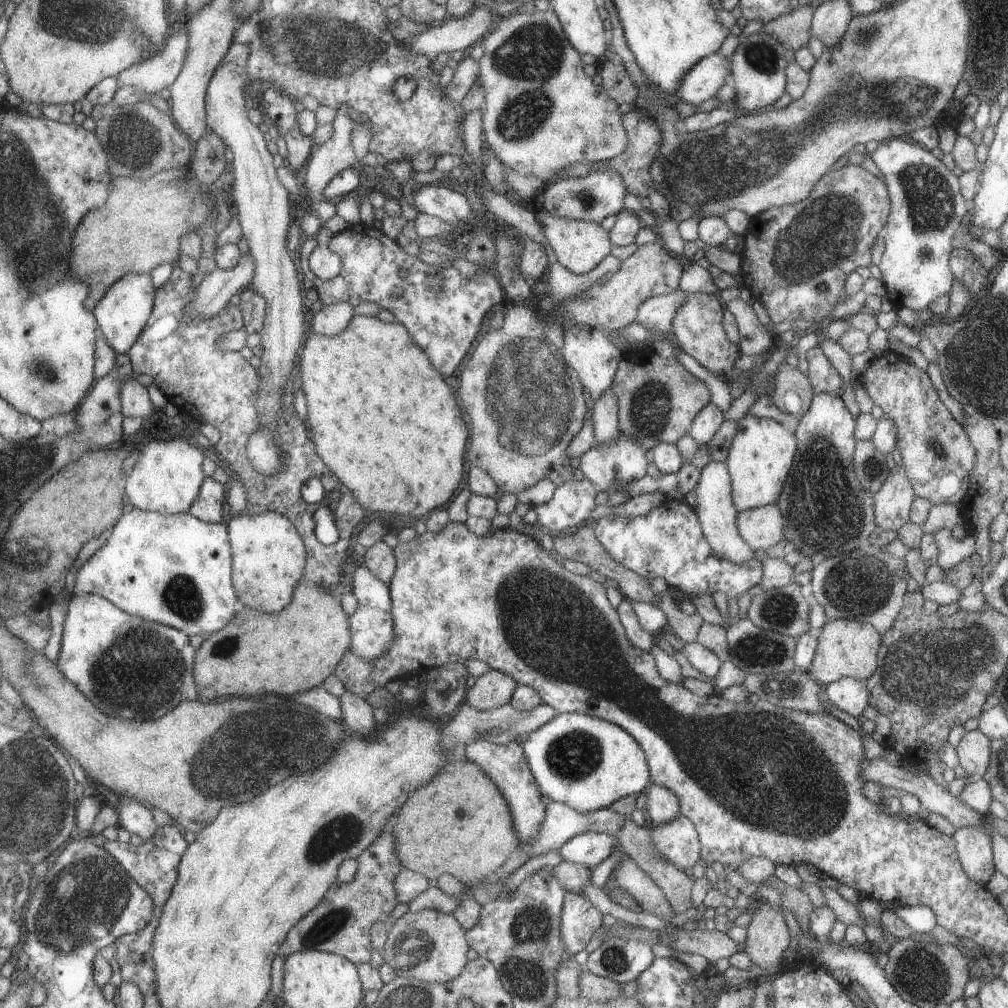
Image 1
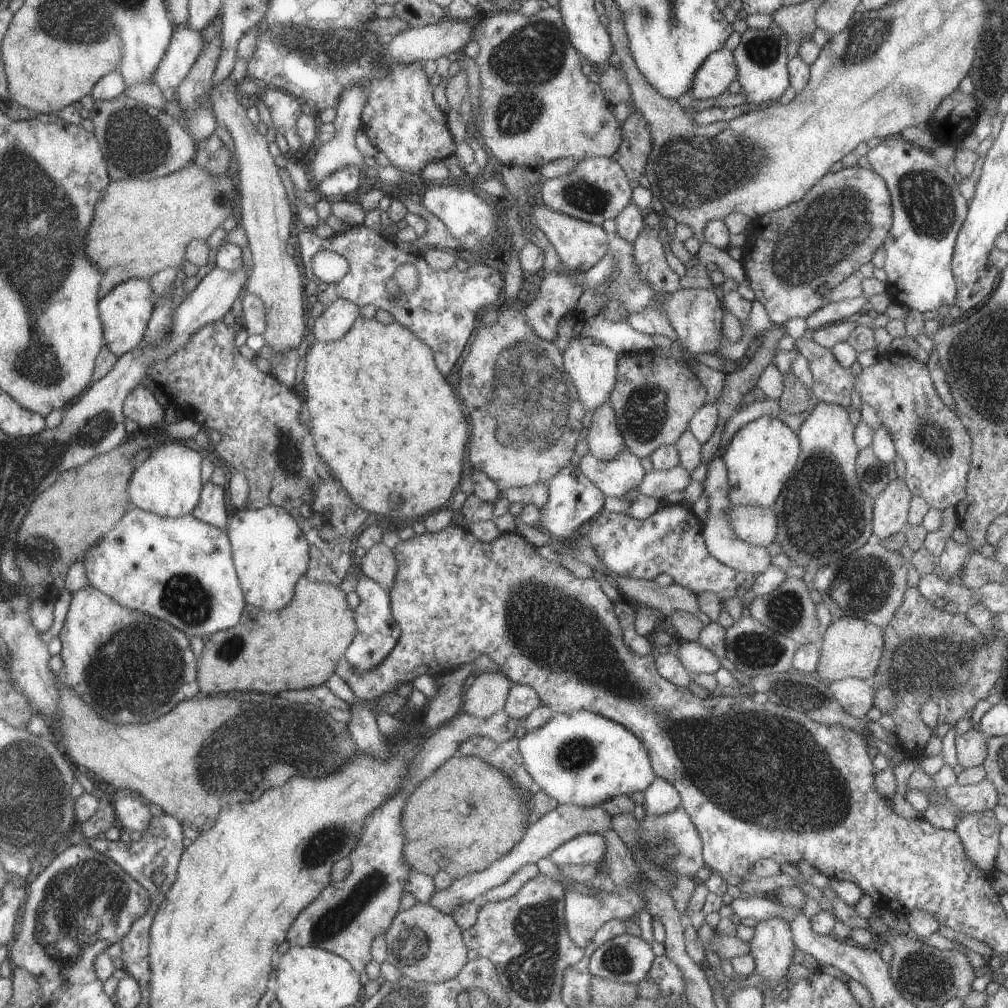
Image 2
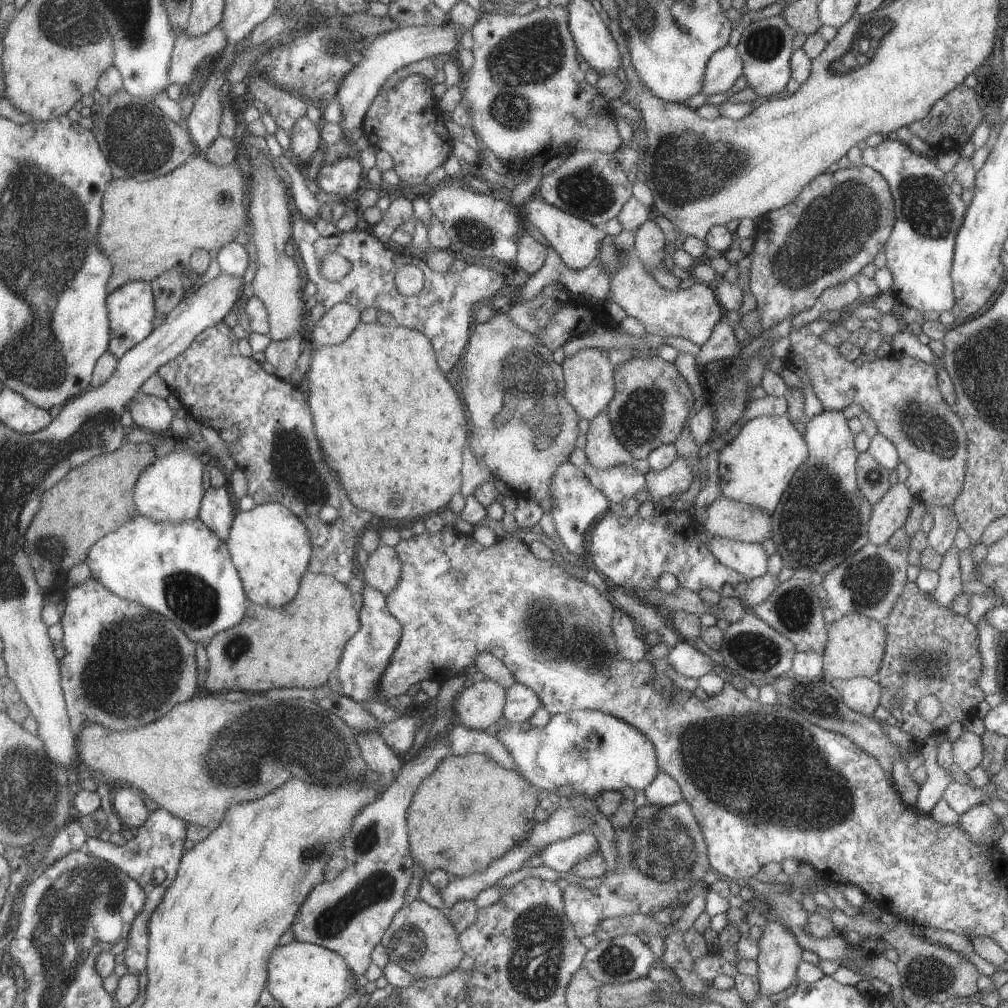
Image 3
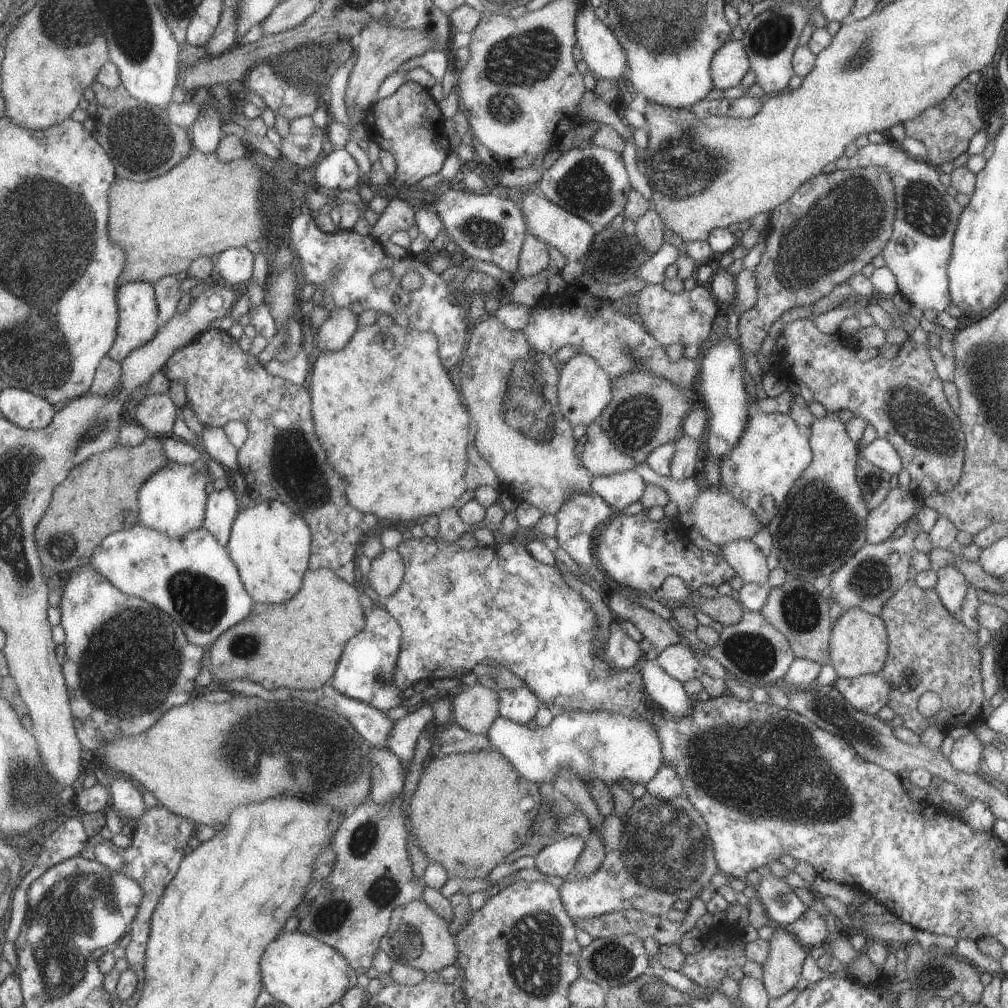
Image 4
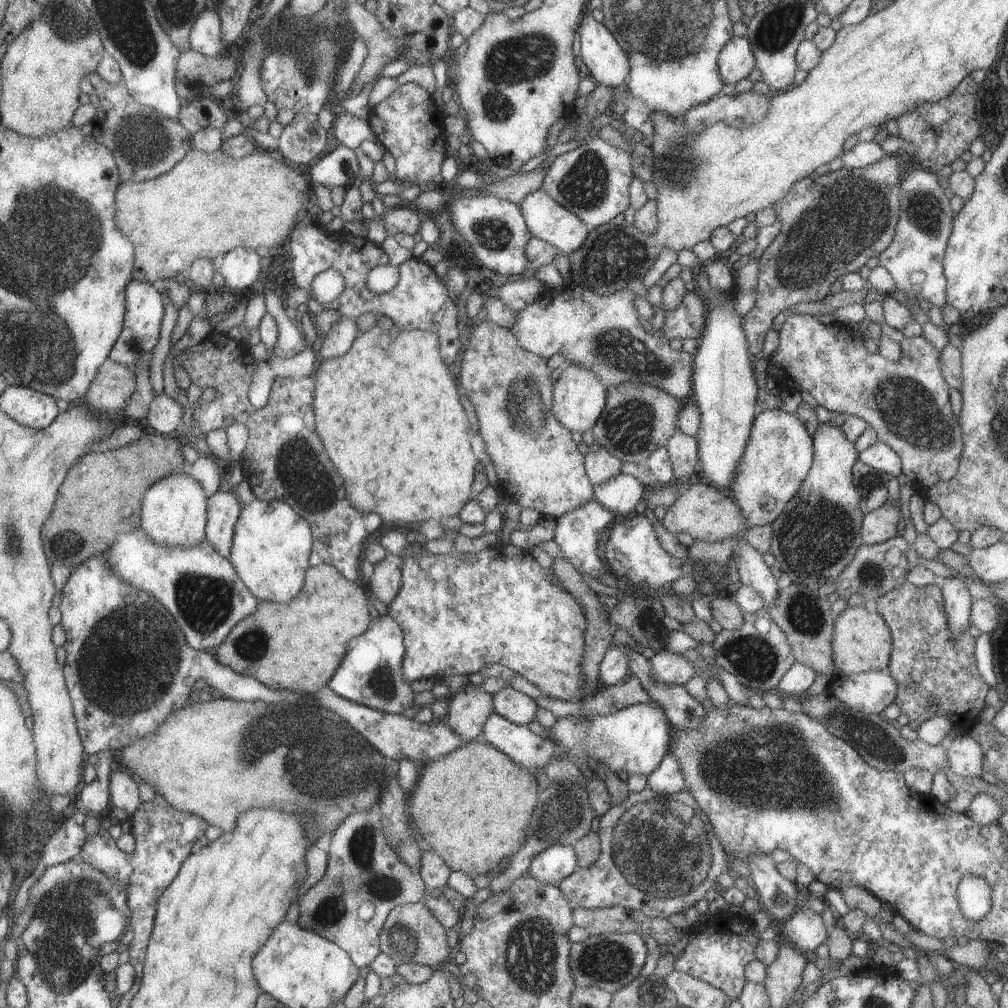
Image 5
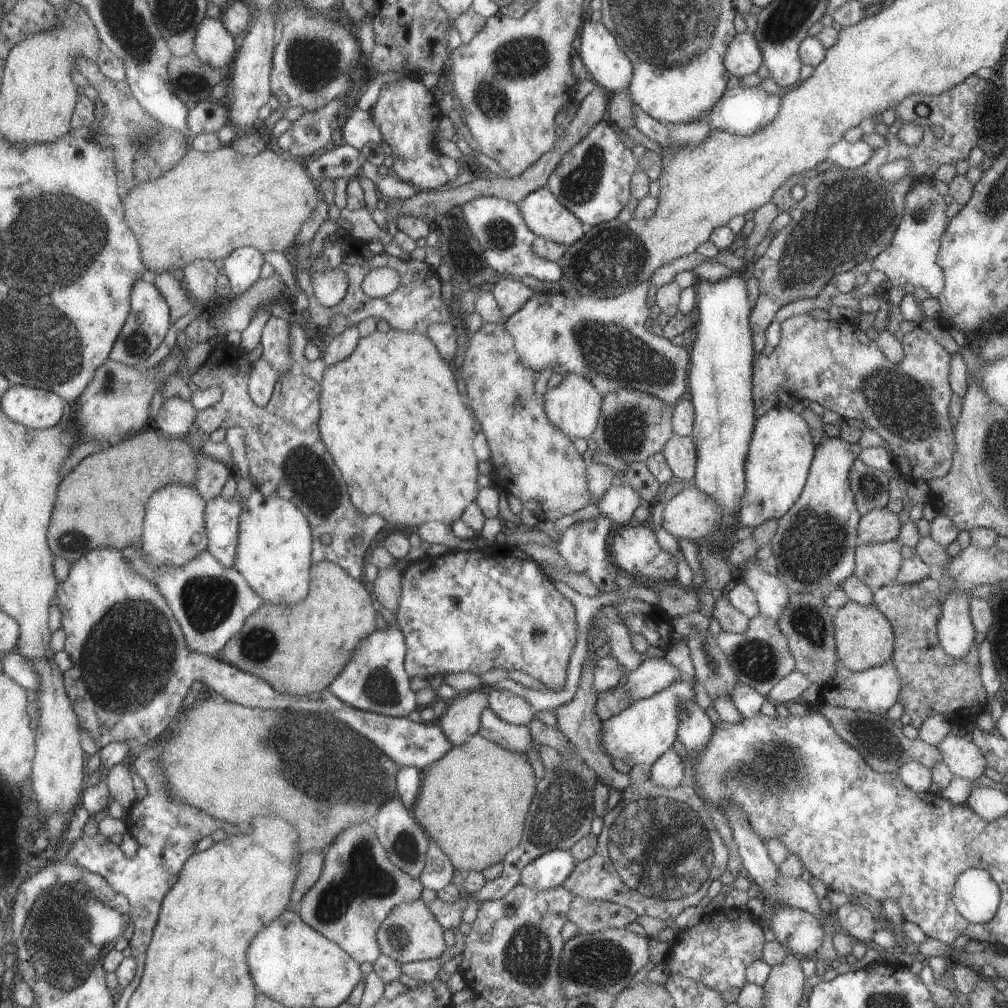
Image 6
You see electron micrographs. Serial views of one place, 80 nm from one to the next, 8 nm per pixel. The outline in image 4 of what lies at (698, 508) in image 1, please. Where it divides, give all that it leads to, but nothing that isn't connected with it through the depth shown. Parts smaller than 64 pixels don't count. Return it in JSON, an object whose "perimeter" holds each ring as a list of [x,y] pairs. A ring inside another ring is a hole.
{"perimeter":[[[739,539],[719,546],[718,554],[747,583],[767,585],[765,557],[749,539]]]}

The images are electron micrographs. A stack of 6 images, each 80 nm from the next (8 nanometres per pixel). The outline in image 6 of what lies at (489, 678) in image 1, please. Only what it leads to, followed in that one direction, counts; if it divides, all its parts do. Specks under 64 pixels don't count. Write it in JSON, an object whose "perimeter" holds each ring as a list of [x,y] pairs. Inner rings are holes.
{"perimeter":[[[484,688],[461,692],[437,720],[452,746],[463,744],[469,735],[478,732],[481,711],[488,707],[486,693]]]}

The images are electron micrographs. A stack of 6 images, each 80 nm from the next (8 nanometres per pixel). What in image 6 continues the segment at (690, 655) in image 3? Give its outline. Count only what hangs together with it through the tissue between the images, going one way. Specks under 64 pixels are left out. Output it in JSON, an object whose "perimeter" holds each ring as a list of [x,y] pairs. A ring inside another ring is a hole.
{"perimeter":[[[665,657],[646,658],[636,669],[626,672],[622,682],[623,685],[627,686],[629,694],[631,694],[632,701],[630,702],[633,702],[634,700],[654,695],[661,689],[666,689],[673,682],[679,681],[680,678],[683,679],[684,676],[682,668],[674,667]]]}

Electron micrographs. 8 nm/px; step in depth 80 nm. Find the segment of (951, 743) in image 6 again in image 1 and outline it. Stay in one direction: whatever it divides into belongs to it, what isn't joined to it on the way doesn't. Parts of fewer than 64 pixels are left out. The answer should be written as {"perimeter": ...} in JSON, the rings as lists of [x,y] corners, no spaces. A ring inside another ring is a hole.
{"perimeter":[[[977,728],[964,732],[956,747],[958,764],[968,776],[974,779],[986,771],[990,759],[990,738]]]}

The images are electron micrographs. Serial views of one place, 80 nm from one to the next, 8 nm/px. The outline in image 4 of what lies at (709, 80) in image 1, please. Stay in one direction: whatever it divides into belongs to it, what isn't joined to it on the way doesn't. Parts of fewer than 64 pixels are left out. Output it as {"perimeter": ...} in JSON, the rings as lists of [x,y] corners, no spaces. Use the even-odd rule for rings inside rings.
{"perimeter":[[[729,40],[713,54],[709,72],[712,88],[724,91],[739,84],[750,64],[748,56],[739,41]]]}

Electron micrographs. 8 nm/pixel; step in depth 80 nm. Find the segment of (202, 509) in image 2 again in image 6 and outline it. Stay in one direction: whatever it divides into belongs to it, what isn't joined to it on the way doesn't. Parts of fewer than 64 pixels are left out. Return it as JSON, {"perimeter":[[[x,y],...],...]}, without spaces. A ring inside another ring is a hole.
{"perimeter":[[[220,494],[209,499],[204,508],[204,525],[207,529],[208,548],[225,567],[235,567],[236,546],[239,534],[239,506],[237,497],[226,499]]]}

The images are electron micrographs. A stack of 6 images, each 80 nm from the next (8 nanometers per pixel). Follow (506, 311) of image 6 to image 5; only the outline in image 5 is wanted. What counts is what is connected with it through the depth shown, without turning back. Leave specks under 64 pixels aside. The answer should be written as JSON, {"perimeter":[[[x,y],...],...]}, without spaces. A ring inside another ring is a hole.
{"perimeter":[[[533,274],[526,280],[506,282],[499,287],[497,292],[499,300],[511,310],[520,311],[522,308],[535,302],[542,292],[548,288]]]}

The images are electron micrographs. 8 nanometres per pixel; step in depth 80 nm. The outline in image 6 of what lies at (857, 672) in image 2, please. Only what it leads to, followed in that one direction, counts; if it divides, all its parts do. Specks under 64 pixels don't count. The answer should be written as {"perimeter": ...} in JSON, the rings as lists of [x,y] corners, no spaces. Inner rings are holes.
{"perimeter":[[[849,600],[832,614],[838,664],[850,671],[859,672],[891,660],[895,640],[892,628],[889,621],[872,604],[860,606]]]}

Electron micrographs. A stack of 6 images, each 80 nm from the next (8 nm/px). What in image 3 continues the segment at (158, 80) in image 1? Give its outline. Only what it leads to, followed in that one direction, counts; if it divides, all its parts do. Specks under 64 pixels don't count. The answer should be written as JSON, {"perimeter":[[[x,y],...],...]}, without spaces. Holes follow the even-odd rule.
{"perimeter":[[[220,24],[200,37],[194,37],[187,31],[178,35],[172,54],[170,82],[186,89],[204,60],[217,59],[225,43],[226,38]]]}

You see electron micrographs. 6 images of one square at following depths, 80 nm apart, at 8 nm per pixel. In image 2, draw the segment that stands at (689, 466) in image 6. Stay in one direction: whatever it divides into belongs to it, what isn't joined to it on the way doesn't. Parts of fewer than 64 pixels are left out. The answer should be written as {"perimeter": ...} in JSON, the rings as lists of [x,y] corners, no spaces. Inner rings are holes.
{"perimeter":[[[679,464],[672,469],[657,469],[645,473],[636,486],[638,494],[650,496],[663,502],[663,498],[671,492],[684,490],[689,484],[688,472]]]}

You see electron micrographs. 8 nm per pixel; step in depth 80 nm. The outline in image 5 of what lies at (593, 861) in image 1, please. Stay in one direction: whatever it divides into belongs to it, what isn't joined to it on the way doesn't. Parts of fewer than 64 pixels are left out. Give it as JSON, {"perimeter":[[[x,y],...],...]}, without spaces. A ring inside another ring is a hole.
{"perimeter":[[[554,844],[532,856],[527,874],[540,883],[558,881],[577,867],[573,845]]]}

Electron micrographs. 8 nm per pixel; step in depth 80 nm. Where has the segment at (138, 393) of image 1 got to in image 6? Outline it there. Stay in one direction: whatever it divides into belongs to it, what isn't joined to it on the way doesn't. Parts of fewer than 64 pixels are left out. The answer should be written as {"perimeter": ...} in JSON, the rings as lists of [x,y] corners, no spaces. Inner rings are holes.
{"perimeter":[[[177,396],[169,397],[154,418],[156,428],[169,436],[184,438],[191,426],[197,427],[198,412],[191,402]]]}

